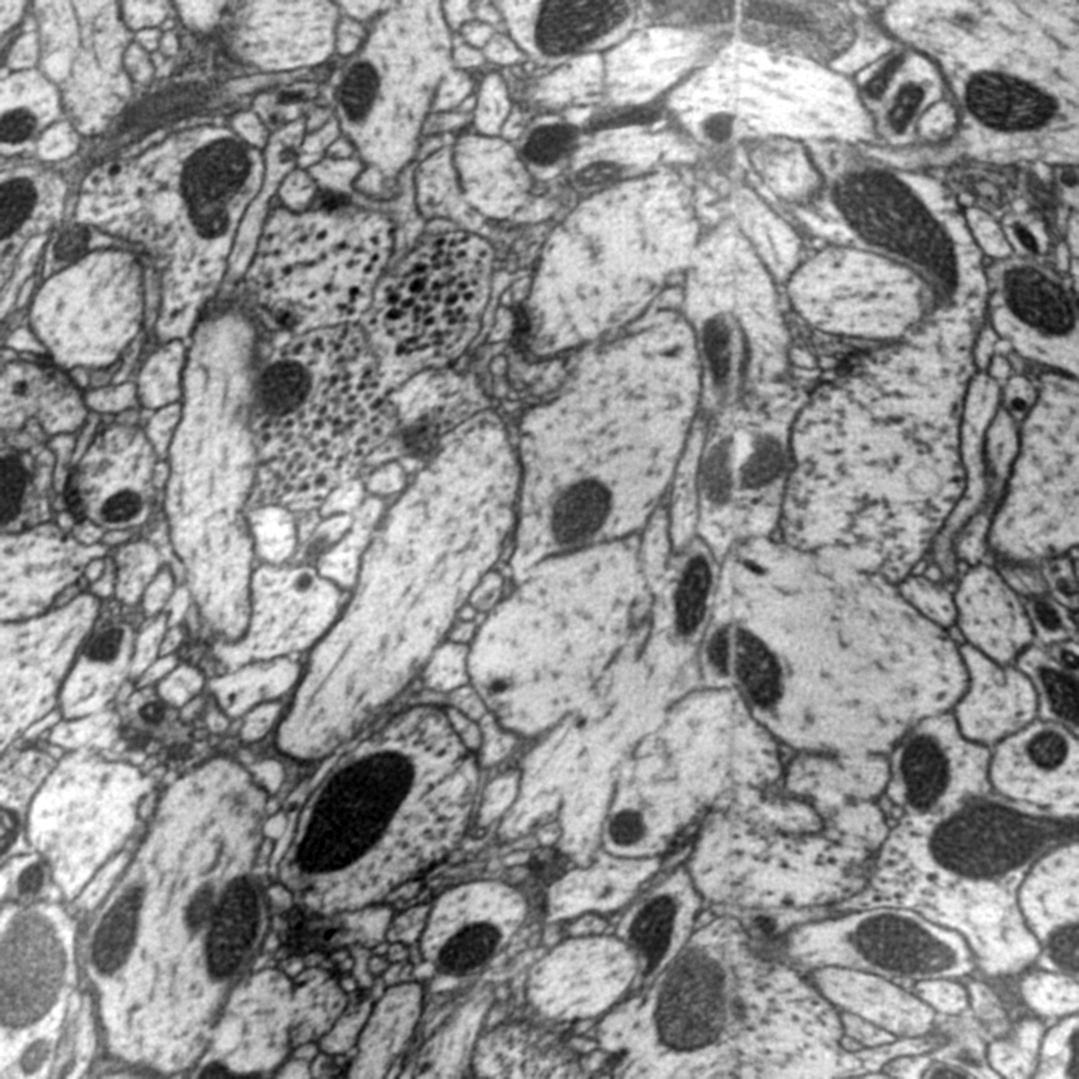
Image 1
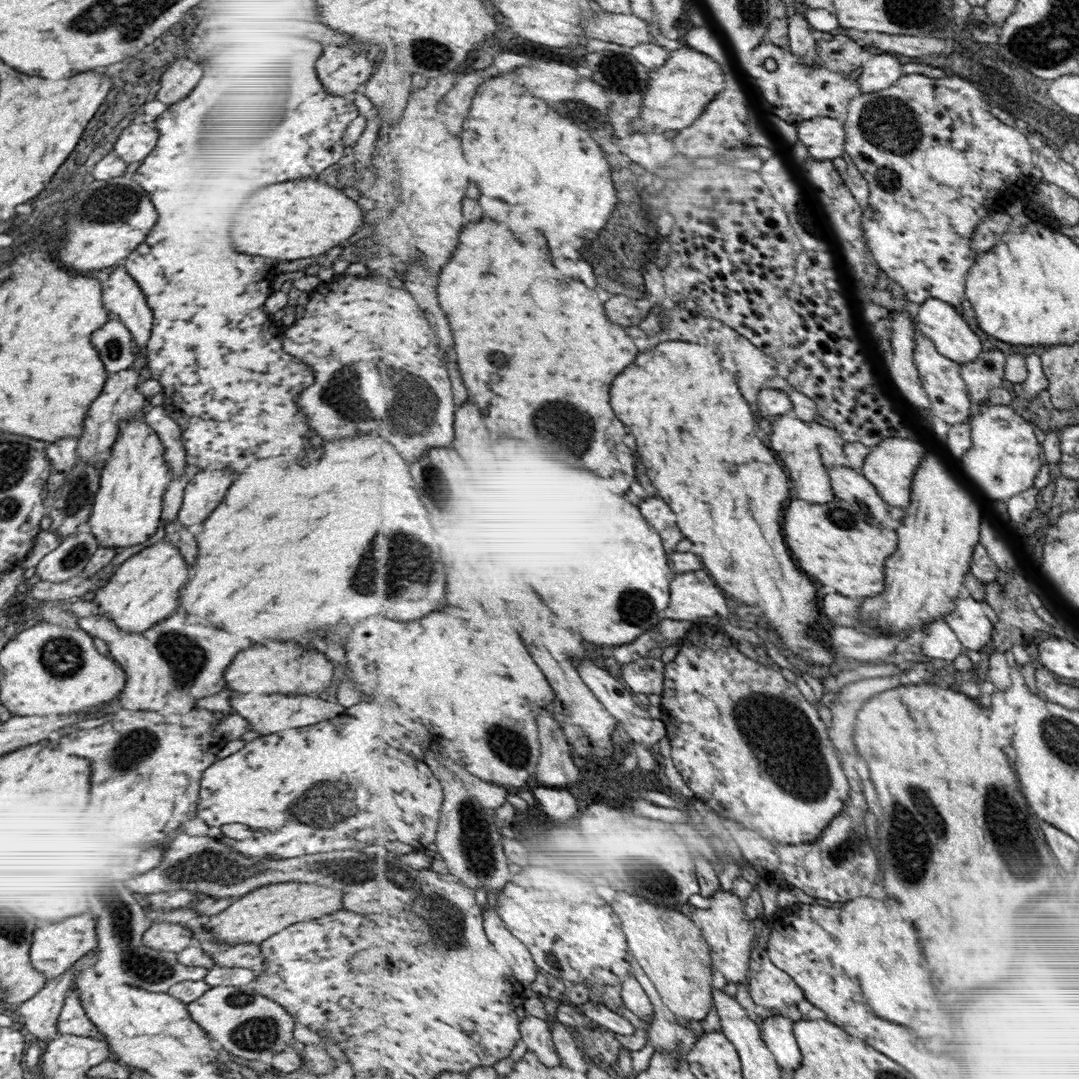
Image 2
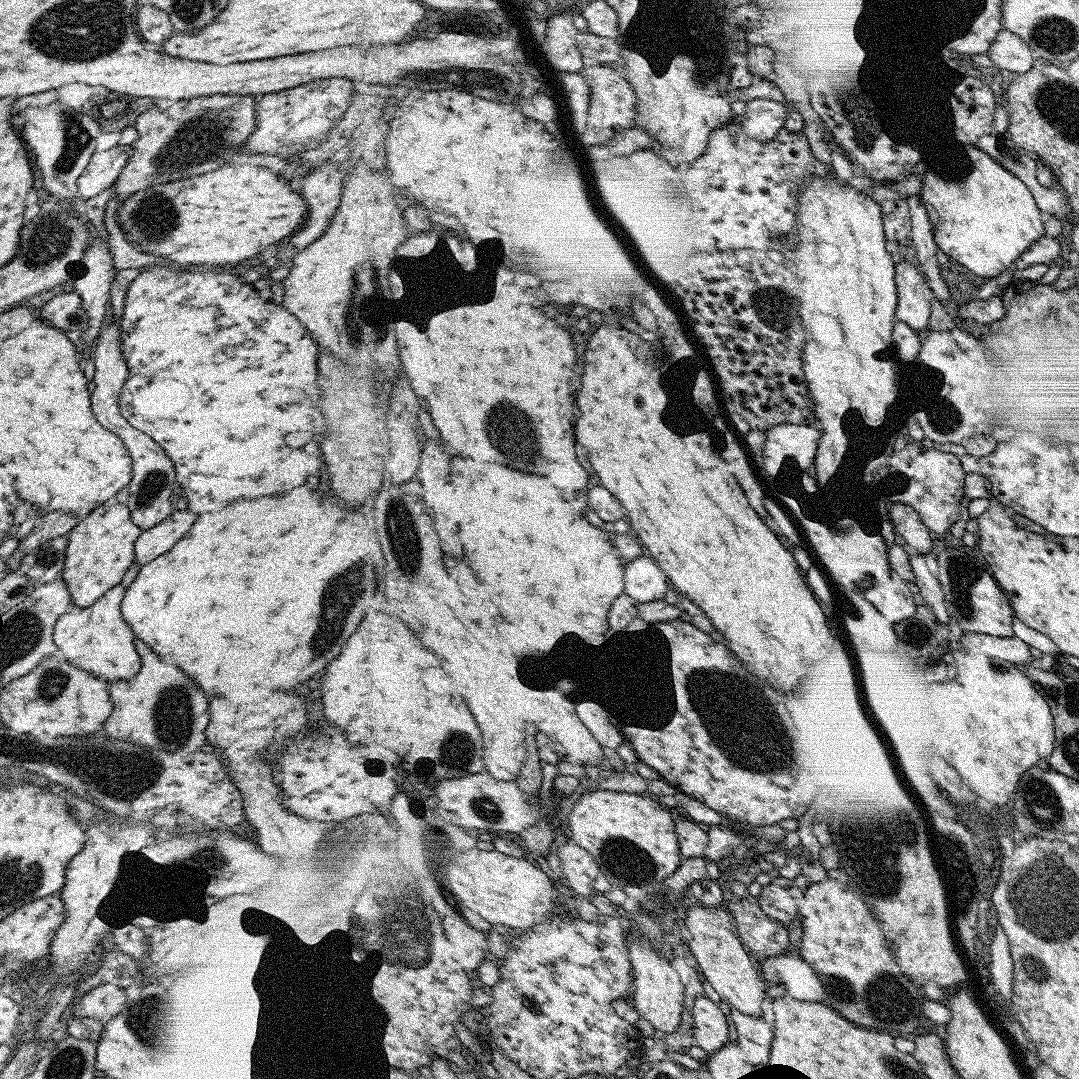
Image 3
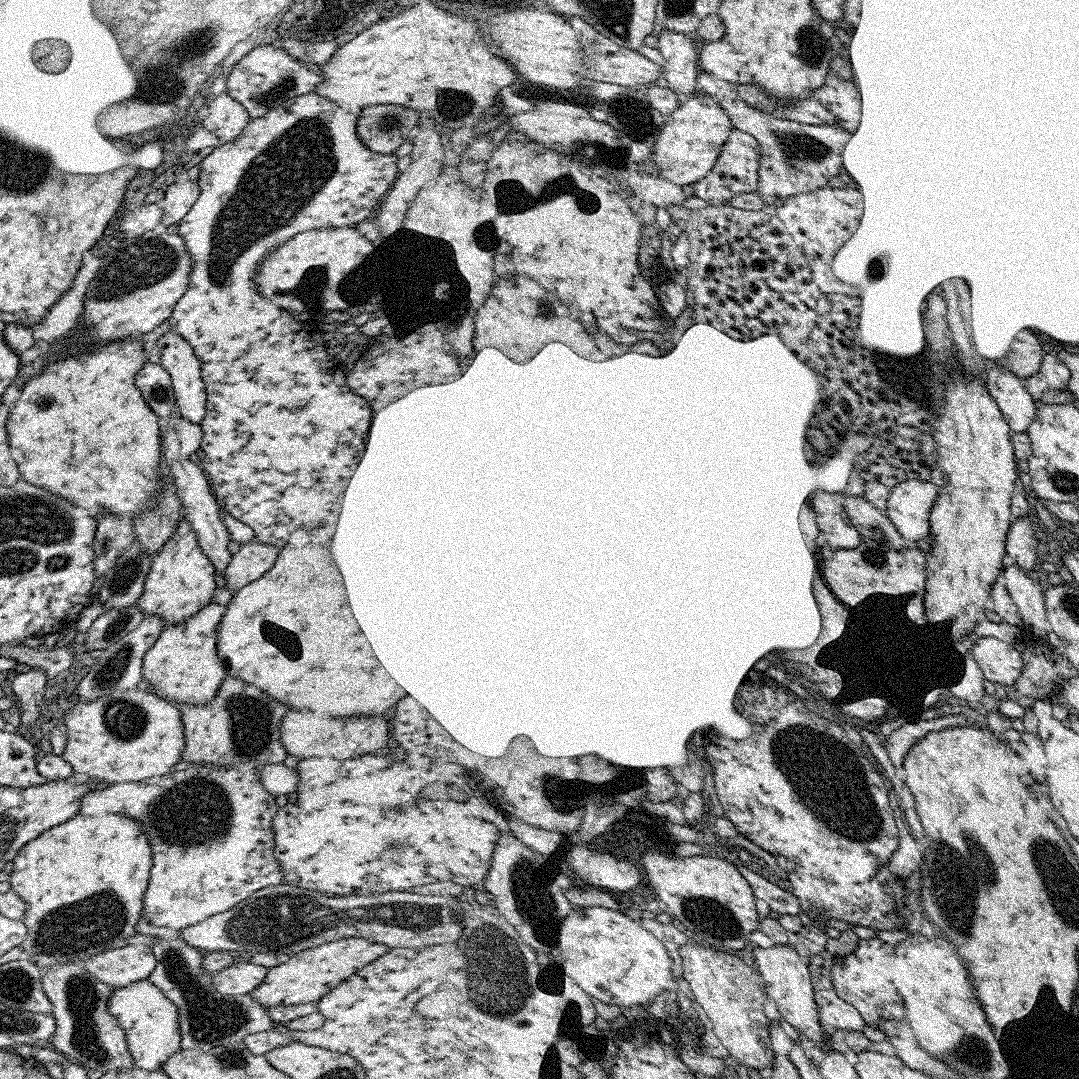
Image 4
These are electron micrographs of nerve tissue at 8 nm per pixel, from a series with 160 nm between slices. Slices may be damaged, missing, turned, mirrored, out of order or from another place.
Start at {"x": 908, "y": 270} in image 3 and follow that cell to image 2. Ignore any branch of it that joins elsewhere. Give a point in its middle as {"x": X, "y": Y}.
{"x": 938, "y": 322}

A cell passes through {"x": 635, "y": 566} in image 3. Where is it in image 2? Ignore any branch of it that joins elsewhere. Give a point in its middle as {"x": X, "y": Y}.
{"x": 695, "y": 597}

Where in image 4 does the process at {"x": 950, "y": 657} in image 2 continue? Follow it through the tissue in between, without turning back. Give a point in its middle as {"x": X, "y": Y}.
{"x": 969, "y": 682}

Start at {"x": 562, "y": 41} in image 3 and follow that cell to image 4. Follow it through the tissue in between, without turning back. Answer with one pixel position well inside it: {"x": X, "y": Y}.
{"x": 681, "y": 56}

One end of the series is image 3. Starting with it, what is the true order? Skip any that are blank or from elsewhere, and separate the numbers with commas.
3, 1, 4, 2

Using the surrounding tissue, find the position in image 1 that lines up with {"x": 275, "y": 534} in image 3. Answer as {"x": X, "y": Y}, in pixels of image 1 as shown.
{"x": 823, "y": 615}

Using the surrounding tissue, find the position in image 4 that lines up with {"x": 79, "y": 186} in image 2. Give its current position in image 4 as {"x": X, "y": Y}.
{"x": 126, "y": 239}

